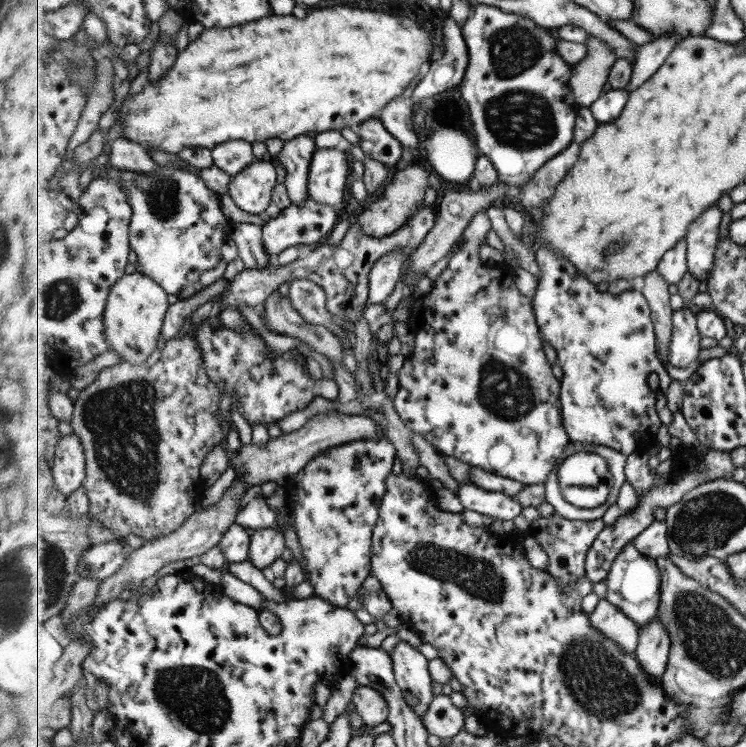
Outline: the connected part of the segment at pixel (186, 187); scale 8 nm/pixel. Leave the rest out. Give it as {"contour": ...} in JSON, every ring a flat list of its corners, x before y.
{"contour":[[159,166,153,172,124,171,122,168,107,168,99,176,120,180,122,188,129,195,133,209,130,222,130,246,136,253,141,273,155,279,169,294,177,295,187,282,187,274,195,270,213,270,221,260,222,248,231,239,232,220,222,210,222,201,218,192,211,190,198,175,171,166]]}

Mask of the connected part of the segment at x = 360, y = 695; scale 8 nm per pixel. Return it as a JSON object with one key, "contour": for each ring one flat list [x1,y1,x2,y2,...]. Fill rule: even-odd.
{"contour":[[357,686,351,700,370,727,376,727,388,721,390,706,387,699,378,690,370,686]]}

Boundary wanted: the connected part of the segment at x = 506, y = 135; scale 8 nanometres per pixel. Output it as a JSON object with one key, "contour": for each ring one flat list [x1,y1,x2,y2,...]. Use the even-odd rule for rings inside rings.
{"contour":[[474,4,462,30,471,64,459,90,470,108,478,149,494,163,502,183,521,188,574,141,580,107,569,84,573,65,558,55,557,38,548,28,539,27,531,18,502,11,498,6]]}

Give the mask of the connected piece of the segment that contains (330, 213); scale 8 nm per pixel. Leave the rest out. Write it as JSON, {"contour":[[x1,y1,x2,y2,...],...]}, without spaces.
{"contour":[[309,197,306,198,304,204,292,204,283,210,281,216,268,219,262,226,263,242,267,252,276,261,278,256,289,247,297,248,304,244,315,247,324,242,337,223,337,212,335,212,334,206,321,204]]}

